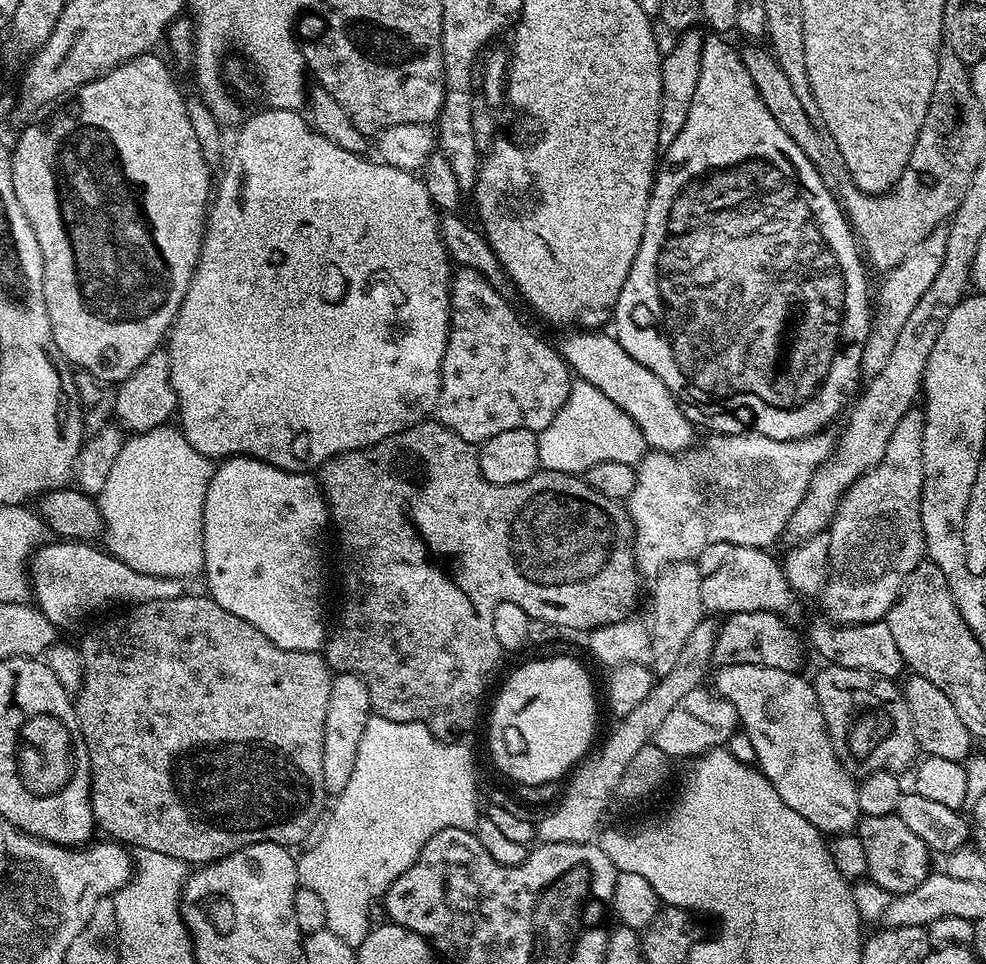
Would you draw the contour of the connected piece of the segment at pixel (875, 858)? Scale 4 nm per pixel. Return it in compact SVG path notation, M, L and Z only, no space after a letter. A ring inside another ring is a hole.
M897 813L861 817L856 835L865 847L869 879L886 890L890 896L916 889L930 874L931 851L924 841L902 822Z

